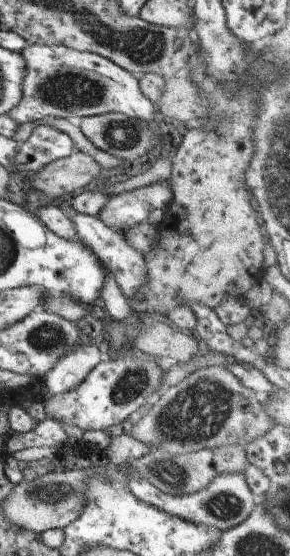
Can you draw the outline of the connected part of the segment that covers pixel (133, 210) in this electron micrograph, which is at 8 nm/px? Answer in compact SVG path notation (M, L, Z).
M157 181L128 193L111 195L103 209L97 210L97 221L116 230L123 225L135 226L146 222L153 209L166 210L173 202L173 183Z

